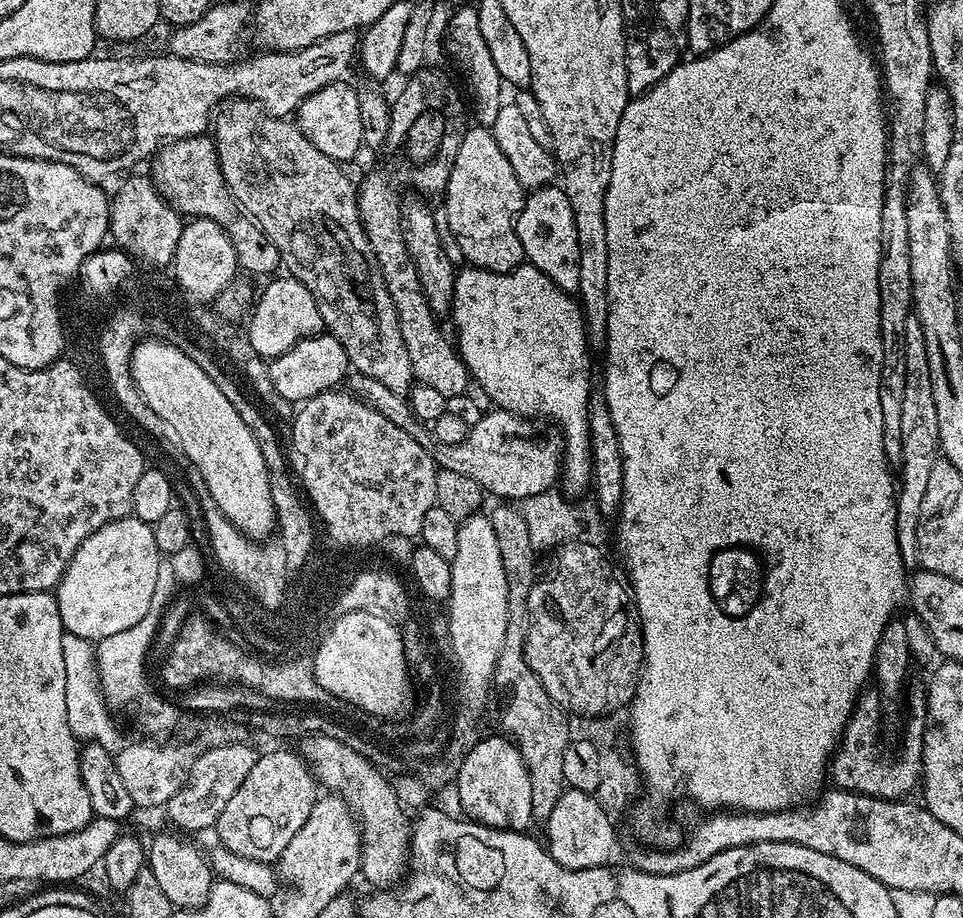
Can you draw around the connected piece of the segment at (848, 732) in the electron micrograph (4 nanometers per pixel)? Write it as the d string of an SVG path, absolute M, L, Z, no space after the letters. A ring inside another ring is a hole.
M861 691L840 743L836 745L830 761L830 780L837 788L848 792L861 792L864 796L876 796L880 800L903 801L912 791L917 791L924 774L924 713L926 700L923 695L912 700L912 717L904 728L900 745L891 752L880 741L880 707L882 701L879 691Z

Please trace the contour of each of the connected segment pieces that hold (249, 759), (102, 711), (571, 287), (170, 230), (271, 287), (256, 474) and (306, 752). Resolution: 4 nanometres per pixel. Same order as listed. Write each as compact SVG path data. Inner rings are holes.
M232 742L220 745L213 751L196 754L191 766L188 768L187 782L182 789L170 798L165 804L165 813L169 818L184 830L204 830L215 827L226 803L230 802L234 793L242 786L250 774L251 767L257 762L259 753L254 750L251 743Z
M65 632L62 659L66 662L66 722L70 722L70 730L76 735L77 741L106 746L106 750L113 754L119 752L126 743L126 737L112 721L113 713L104 703L96 669L96 644L86 638L78 638L78 634Z
M549 186L547 188L534 188L525 195L524 205L516 219L516 233L518 242L524 247L524 258L532 264L550 282L558 285L563 292L578 293L578 226L574 226L574 210L570 210L570 198L566 198L563 187Z
M129 175L124 185L111 197L108 206L110 240L121 252L127 252L134 261L144 257L153 267L170 262L176 256L178 238L182 238L185 221L176 209L157 190L147 175Z
M280 275L269 279L265 283L269 284L258 292L254 307L246 320L250 346L254 346L254 350L258 350L258 354L268 362L278 354L284 354L286 350L290 350L290 346L309 340L324 328L318 302L314 302L314 294L310 294L310 290L306 290L306 286L302 286L302 282L298 282L293 276Z
M144 338L133 350L132 374L143 398L150 407L170 422L178 441L178 448L184 451L185 461L198 466L210 494L214 494L214 502L218 508L238 530L242 530L251 540L264 542L273 535L276 526L274 498L270 498L270 478L266 470L266 462L262 458L262 450L246 422L242 422L238 410L230 406L226 394L218 390L218 386L202 366L195 364L191 356L187 356L174 344L165 340Z
M309 737L300 744L300 752L313 772L317 783L327 791L343 797L361 825L360 874L372 884L371 887L384 890L399 883L408 868L411 851L411 825L406 822L406 810L395 794L391 779L384 776L359 749L338 740L322 737Z

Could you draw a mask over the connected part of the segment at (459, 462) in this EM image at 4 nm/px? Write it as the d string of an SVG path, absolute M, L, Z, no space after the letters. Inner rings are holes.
M353 371L347 377L346 388L363 404L378 410L378 414L385 418L390 418L394 426L406 430L406 434L410 434L410 438L414 438L414 442L418 442L422 450L430 453L437 469L455 470L466 478L474 478L474 482L478 482L478 486L489 497L500 496L496 498L504 502L521 502L551 489L560 480L560 466L564 459L562 437L559 431L535 419L516 416L512 412L485 411L479 417L481 420L469 427L462 442L449 446L446 442L438 442L431 427L415 416L408 396L394 394L394 390L388 389L383 382L378 382L378 378Z

